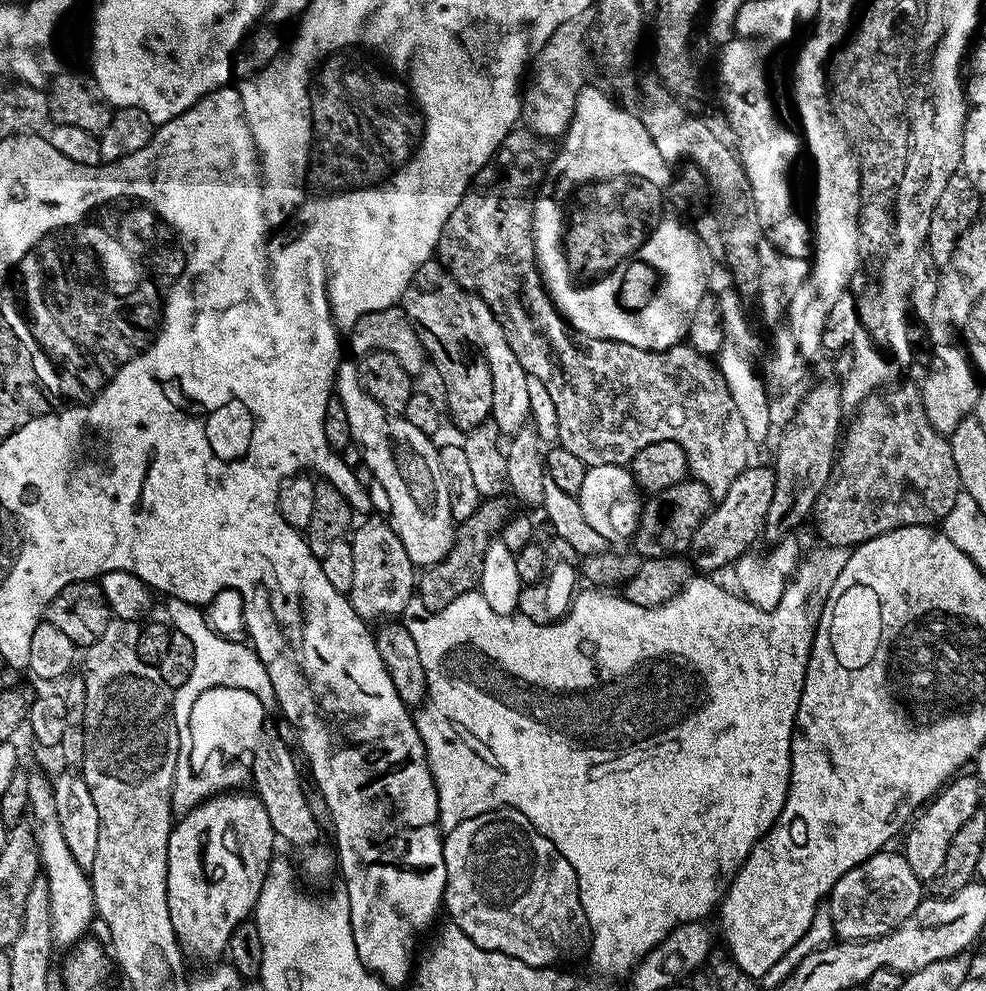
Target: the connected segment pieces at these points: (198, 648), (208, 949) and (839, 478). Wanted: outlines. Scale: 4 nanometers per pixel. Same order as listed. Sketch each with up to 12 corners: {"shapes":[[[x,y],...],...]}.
{"shapes":[[[169,599],[175,631],[194,642],[192,680],[220,680],[277,707],[266,666],[227,640],[197,605]],[[255,794],[173,823],[170,922],[216,962],[256,911],[276,843]],[[919,387],[869,394],[810,515],[832,548],[962,495]]]}

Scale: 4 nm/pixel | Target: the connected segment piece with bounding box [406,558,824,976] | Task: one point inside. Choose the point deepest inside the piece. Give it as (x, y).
(651, 746)

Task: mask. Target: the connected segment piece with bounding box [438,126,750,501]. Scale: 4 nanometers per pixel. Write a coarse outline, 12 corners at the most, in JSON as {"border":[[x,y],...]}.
{"border":[[513,128],[438,259],[492,303],[593,468],[676,441],[721,500],[749,467],[719,367],[573,328],[536,262],[554,144]]}

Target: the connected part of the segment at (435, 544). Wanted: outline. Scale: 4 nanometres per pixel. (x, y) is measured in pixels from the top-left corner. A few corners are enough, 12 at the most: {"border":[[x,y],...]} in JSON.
{"border":[[336,369],[363,467],[414,566],[446,558],[457,525],[433,437]]}

